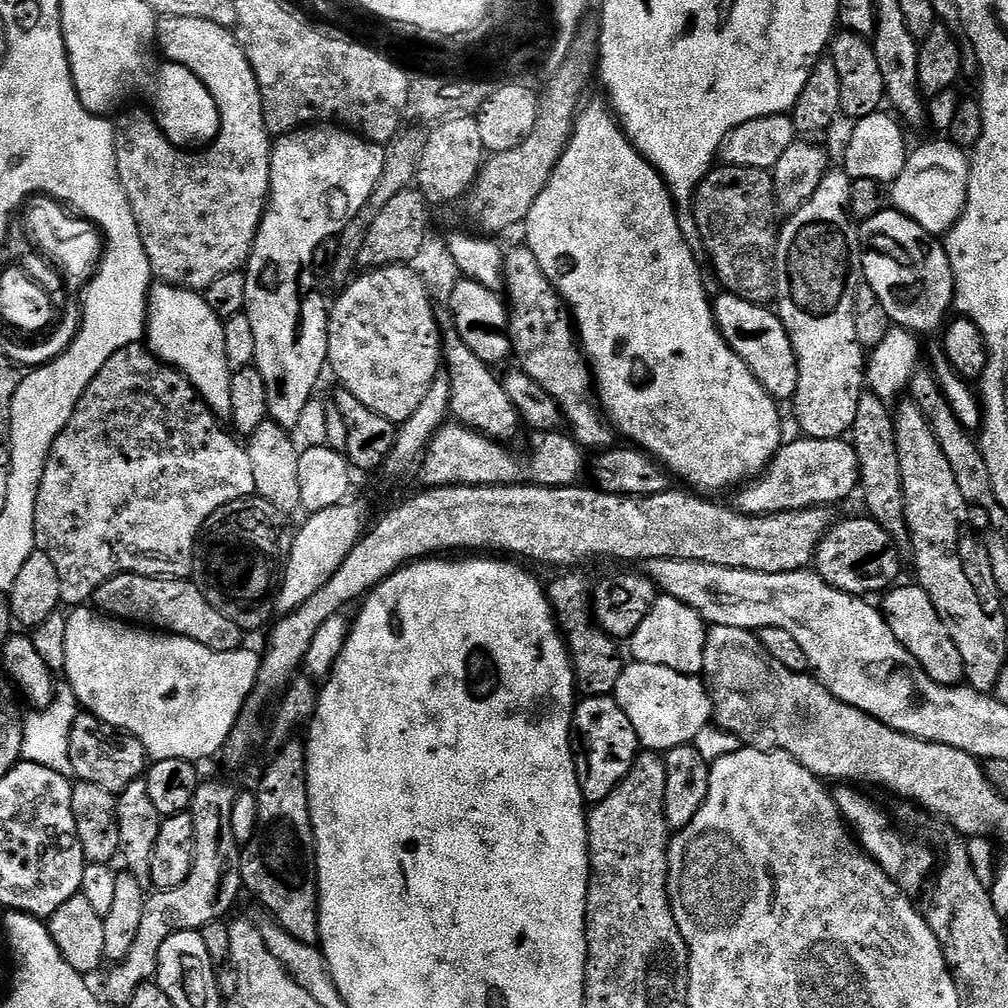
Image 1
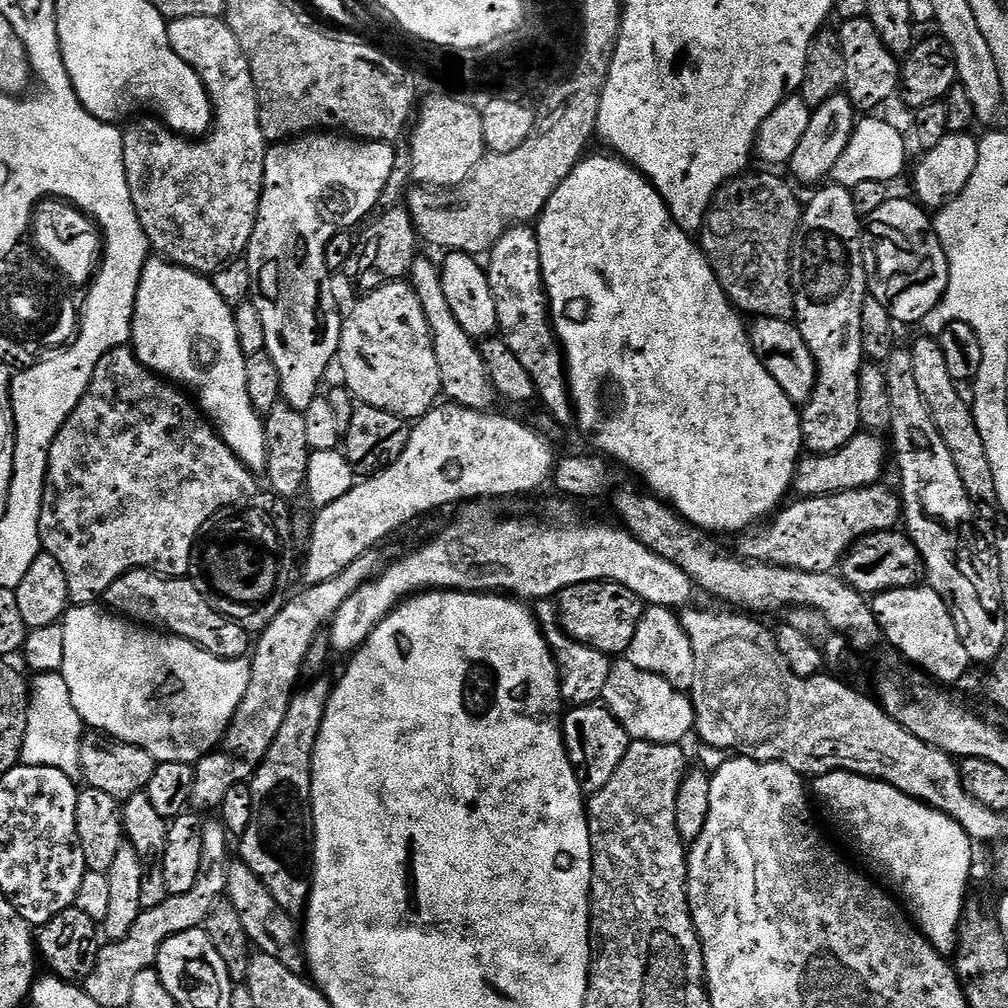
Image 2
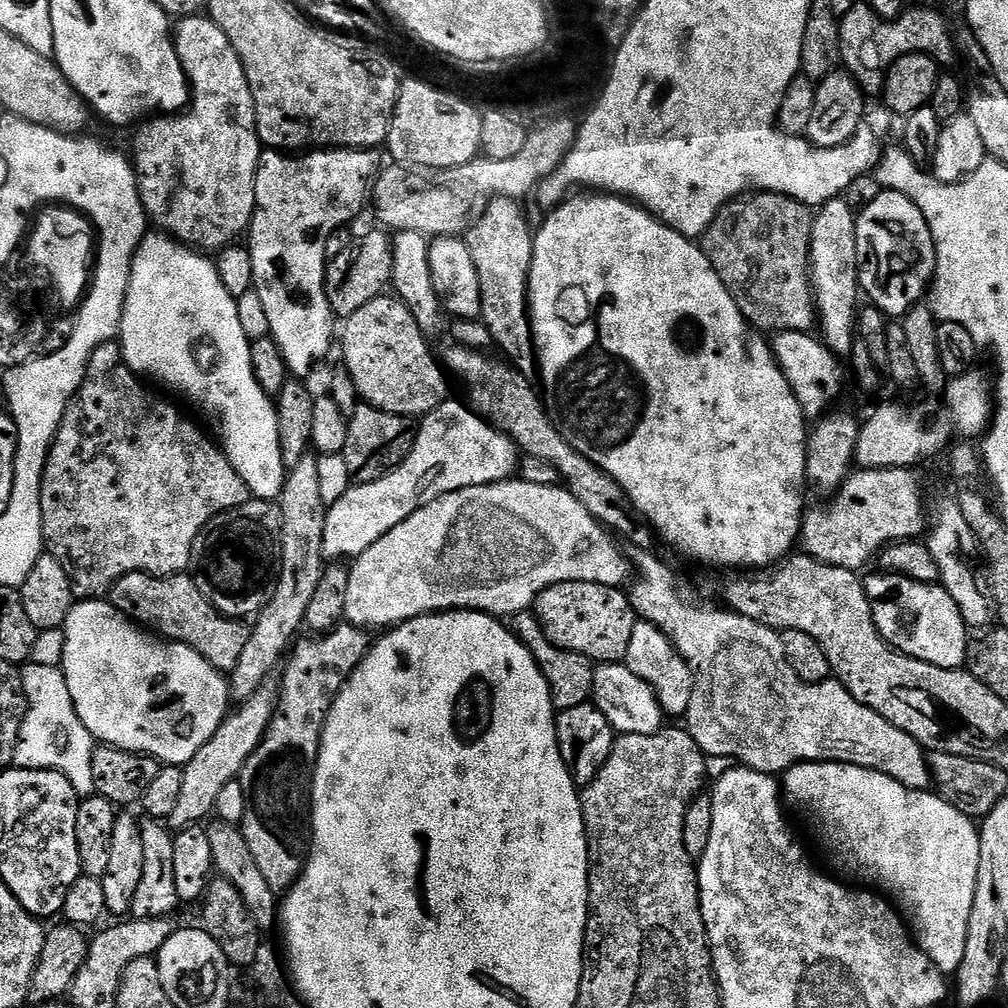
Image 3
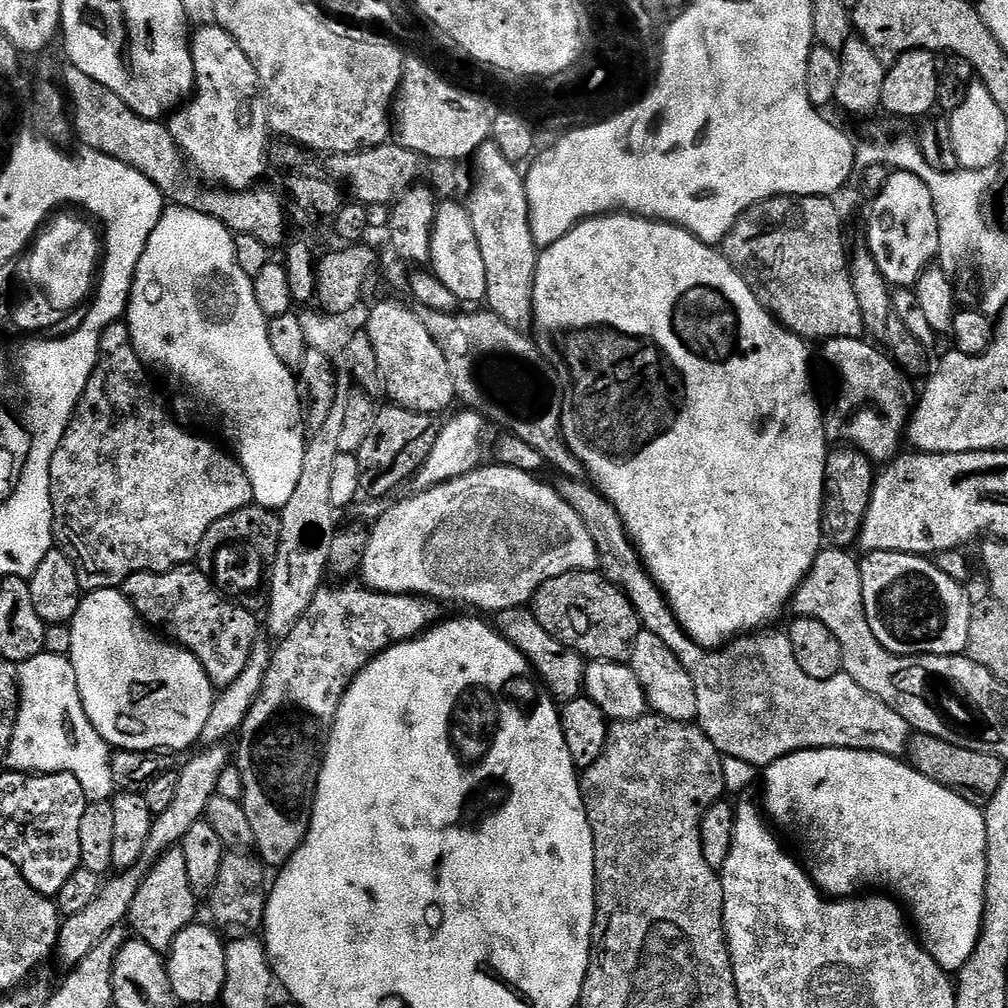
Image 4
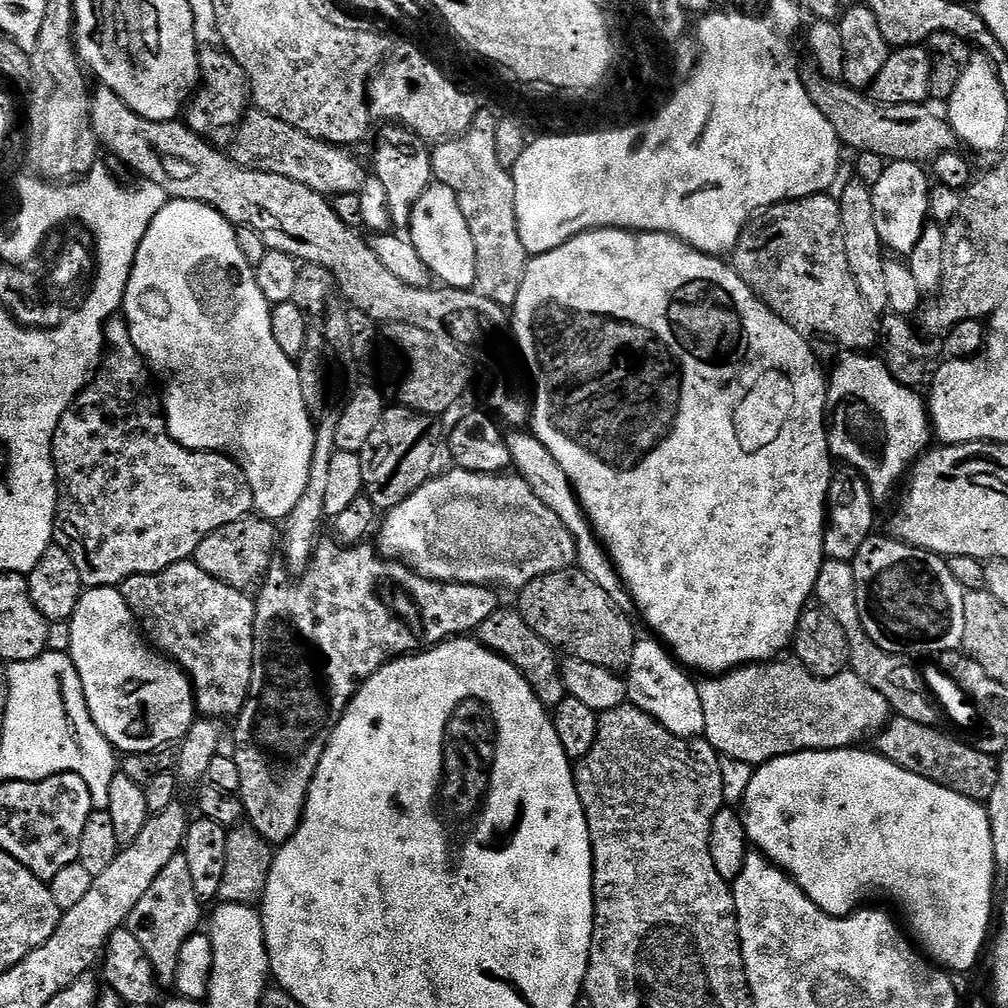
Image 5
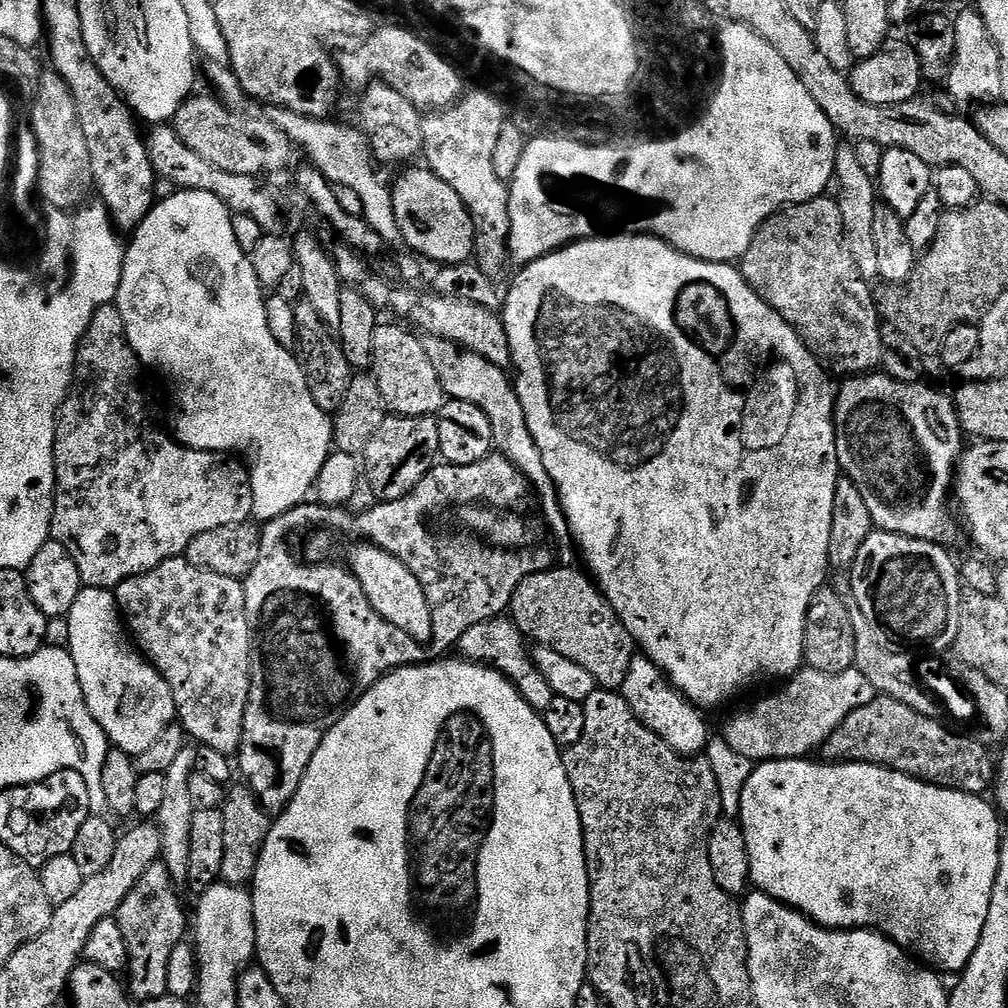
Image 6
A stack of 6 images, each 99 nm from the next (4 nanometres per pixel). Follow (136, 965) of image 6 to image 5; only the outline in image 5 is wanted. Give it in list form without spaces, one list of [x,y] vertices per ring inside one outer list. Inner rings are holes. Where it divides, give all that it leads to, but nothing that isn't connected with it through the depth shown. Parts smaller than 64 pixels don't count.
[[[178,854],[170,858],[170,863],[166,865],[162,874],[154,878],[150,890],[142,897],[138,906],[128,919],[127,928],[134,938],[146,950],[146,958],[150,958],[150,966],[154,968],[156,982],[161,989],[168,990],[176,983],[178,974],[178,954],[182,954],[182,945],[186,938],[197,935],[200,924],[200,908],[202,902],[198,894],[194,894],[194,881],[190,879],[190,865],[186,863],[186,858]]]

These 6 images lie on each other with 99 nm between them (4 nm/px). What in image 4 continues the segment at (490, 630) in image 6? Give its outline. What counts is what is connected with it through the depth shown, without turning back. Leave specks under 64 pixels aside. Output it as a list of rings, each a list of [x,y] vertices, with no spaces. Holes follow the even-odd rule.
[[[531,607],[507,608],[495,613],[494,627],[502,638],[506,638],[506,642],[514,645],[527,658],[539,683],[543,685],[557,705],[566,705],[581,696],[584,692],[585,657],[570,650],[570,646],[558,642],[558,638],[554,638],[554,634],[546,634],[546,630],[542,630],[538,618],[534,618]]]

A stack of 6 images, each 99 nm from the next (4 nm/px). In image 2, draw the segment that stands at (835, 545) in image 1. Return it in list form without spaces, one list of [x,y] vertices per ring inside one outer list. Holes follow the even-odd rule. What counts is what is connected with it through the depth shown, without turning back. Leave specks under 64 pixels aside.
[[[907,531],[875,532],[863,536],[849,548],[842,561],[842,575],[854,590],[871,598],[886,590],[917,587],[925,579],[924,559],[922,554],[918,554],[918,546],[914,546]]]

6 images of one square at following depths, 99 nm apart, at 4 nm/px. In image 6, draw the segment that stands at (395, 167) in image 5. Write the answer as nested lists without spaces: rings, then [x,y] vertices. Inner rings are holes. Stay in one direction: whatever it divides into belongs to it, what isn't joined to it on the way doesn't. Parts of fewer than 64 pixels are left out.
[[[379,78],[373,80],[366,89],[366,95],[368,97],[364,100],[364,123],[362,123],[362,128],[368,135],[373,157],[381,165],[382,163],[411,165],[415,161],[412,159],[415,156],[419,157],[424,150],[425,117],[422,115],[422,110],[410,100],[405,92],[401,92],[395,84],[387,80]]]

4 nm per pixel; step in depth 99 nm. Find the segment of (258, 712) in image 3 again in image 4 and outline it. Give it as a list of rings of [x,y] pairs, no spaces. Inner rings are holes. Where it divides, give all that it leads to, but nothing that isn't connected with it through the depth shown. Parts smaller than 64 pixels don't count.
[[[224,746],[205,747],[200,750],[204,752],[198,753],[185,768],[179,769],[178,787],[174,790],[174,799],[170,801],[170,807],[162,815],[153,819],[150,838],[146,842],[142,858],[134,867],[113,875],[111,877],[113,880],[109,884],[107,881],[101,887],[98,898],[94,898],[94,902],[90,902],[90,906],[86,906],[82,914],[69,916],[61,923],[60,938],[56,942],[54,952],[57,957],[60,955],[62,963],[75,966],[82,962],[90,954],[90,950],[94,950],[94,946],[98,946],[98,942],[102,942],[102,938],[110,934],[110,930],[121,927],[127,921],[130,902],[134,902],[134,894],[138,894],[140,883],[144,881],[144,877],[148,875],[156,861],[168,849],[177,847],[182,838],[186,838],[186,830],[190,830],[194,822],[204,819],[206,806],[210,798],[216,795],[218,778],[222,778],[222,770],[230,766],[230,752],[226,749]]]

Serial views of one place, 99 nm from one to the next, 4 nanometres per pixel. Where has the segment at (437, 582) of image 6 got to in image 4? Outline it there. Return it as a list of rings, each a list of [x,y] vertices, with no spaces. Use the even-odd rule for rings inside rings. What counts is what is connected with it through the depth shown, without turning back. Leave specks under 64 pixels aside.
[[[340,582],[336,584],[338,585],[337,588],[320,587],[314,594],[314,602],[310,602],[306,614],[302,614],[302,618],[298,618],[298,622],[290,630],[290,634],[277,643],[280,645],[275,645],[272,648],[272,661],[266,670],[262,690],[258,694],[254,706],[250,706],[250,714],[246,714],[246,722],[239,730],[238,741],[240,740],[240,745],[237,746],[236,752],[234,748],[234,766],[242,774],[242,790],[244,791],[242,803],[246,810],[246,818],[250,818],[250,826],[254,829],[255,851],[269,869],[279,870],[283,868],[291,856],[304,845],[304,839],[310,830],[312,807],[316,801],[316,787],[320,781],[320,767],[324,765],[324,753],[328,746],[328,737],[332,734],[332,727],[336,721],[340,703],[346,694],[346,690],[352,684],[353,678],[360,672],[363,665],[375,660],[387,648],[393,648],[394,645],[401,644],[404,640],[416,639],[426,629],[433,627],[438,620],[438,617],[436,617],[437,601],[429,600],[427,596],[395,596],[389,592],[373,592],[371,588],[360,582],[352,583],[354,582]]]

